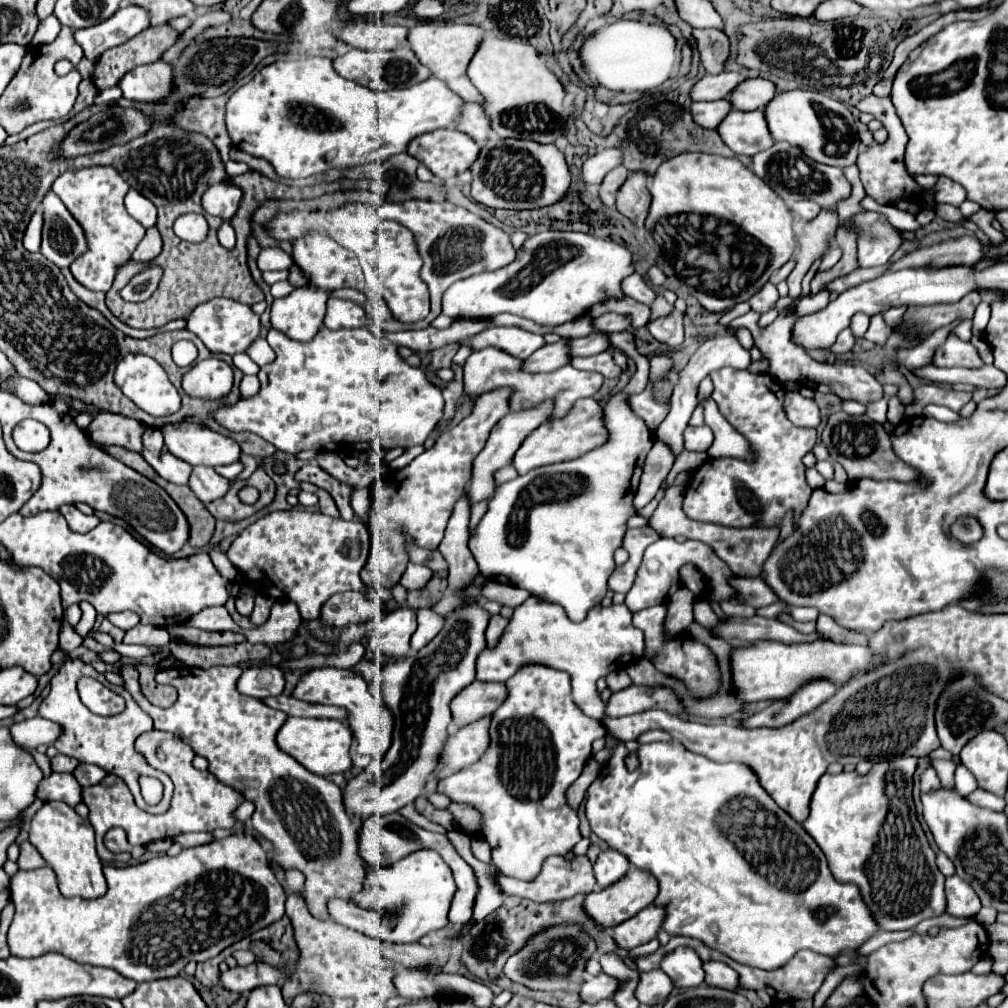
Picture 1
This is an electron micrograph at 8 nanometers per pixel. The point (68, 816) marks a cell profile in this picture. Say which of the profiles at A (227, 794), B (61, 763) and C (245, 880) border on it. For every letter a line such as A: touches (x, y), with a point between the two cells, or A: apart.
A: touches (95, 841)
B: apart
C: touches (78, 896)

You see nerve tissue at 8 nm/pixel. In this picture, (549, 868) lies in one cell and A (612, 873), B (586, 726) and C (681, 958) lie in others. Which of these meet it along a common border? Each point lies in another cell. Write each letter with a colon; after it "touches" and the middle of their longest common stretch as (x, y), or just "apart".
A: touches (594, 876)
B: touches (538, 873)
C: apart

